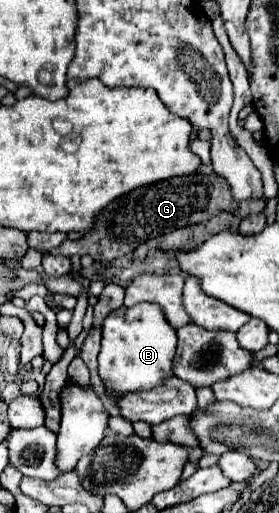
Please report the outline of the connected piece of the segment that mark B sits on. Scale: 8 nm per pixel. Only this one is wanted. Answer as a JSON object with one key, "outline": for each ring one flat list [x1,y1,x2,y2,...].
{"outline":[[142,302,132,308,122,306,110,312,102,324,102,348,98,354,98,376,106,396,112,402,118,402,124,394,162,386,174,376,172,360,176,356,176,344,176,328,166,320,166,314,158,304]]}

